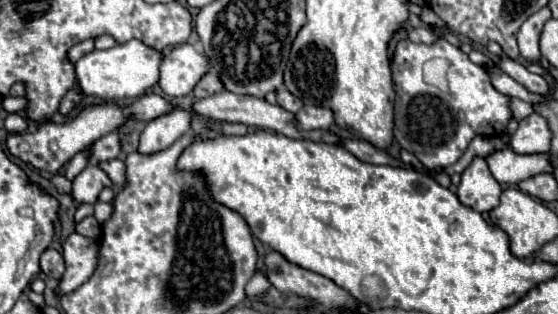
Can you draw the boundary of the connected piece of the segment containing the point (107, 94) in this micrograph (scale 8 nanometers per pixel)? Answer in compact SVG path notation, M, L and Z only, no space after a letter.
M128 41L124 45L116 45L112 49L100 51L94 49L92 53L84 55L74 63L76 85L84 95L100 97L100 99L136 99L144 95L154 83L158 83L158 67L160 67L160 53L146 47L142 41Z

